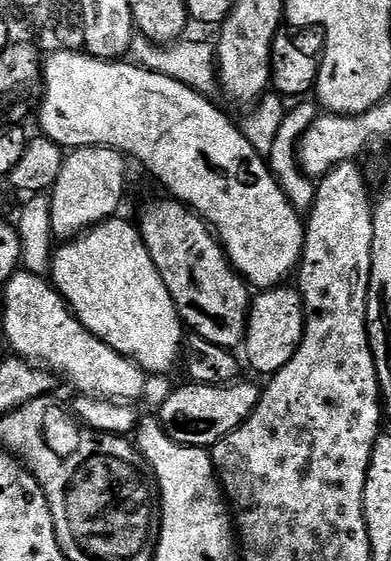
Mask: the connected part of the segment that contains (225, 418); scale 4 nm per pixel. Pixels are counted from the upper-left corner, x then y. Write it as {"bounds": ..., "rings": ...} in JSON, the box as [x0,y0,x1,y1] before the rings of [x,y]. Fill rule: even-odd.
{"bounds":[158,382,261,449],"rings":[[[189,382],[188,387],[180,387],[165,397],[158,422],[163,425],[164,432],[171,439],[178,441],[178,445],[210,449],[215,443],[222,441],[222,437],[234,433],[234,429],[241,427],[250,417],[250,413],[254,413],[260,400],[261,388],[244,382],[226,387]]]}

